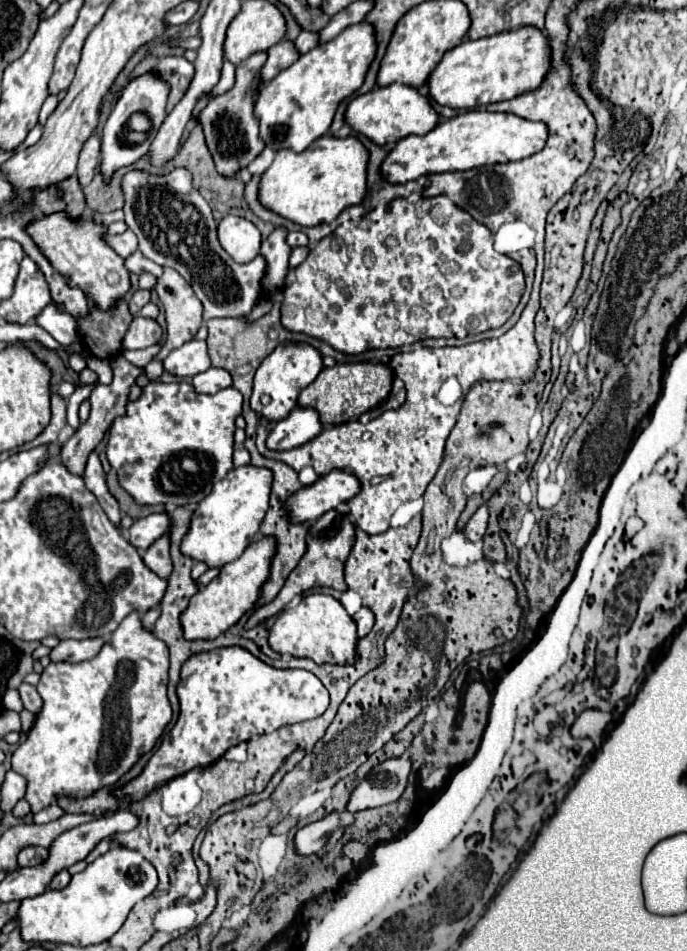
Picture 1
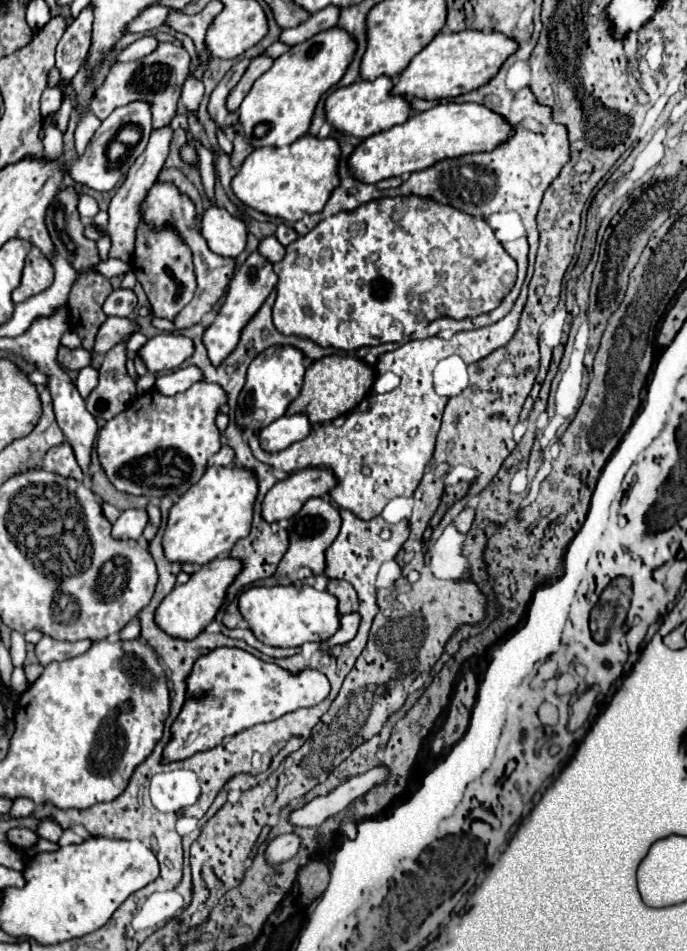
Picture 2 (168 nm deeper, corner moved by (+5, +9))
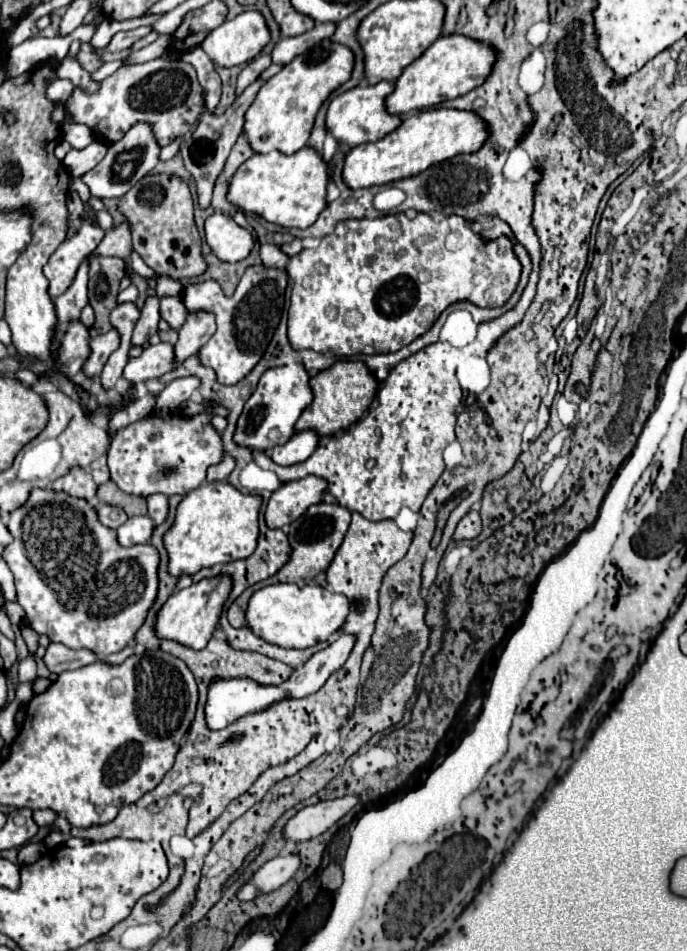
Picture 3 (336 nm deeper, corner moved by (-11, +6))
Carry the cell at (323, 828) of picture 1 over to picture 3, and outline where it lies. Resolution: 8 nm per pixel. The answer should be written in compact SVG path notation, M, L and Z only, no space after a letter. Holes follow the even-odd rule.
M282 854L270 862L266 862L262 868L258 868L252 878L240 886L236 892L238 900L254 900L260 894L268 894L272 890L278 890L284 886L298 870L300 860L296 860L294 854Z

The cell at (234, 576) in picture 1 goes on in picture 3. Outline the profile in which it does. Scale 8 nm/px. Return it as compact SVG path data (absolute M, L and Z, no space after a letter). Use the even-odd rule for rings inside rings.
M216 576L216 578L204 578L192 584L190 588L174 592L156 616L156 624L154 624L156 636L180 642L182 646L188 646L192 650L206 648L212 632L216 630L216 624L222 614L224 600L228 598L230 586L232 586L232 580L228 580L228 576Z

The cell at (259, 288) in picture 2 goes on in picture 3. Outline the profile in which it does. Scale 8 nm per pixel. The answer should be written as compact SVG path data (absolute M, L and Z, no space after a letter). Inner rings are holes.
M252 266L244 272L236 292L232 296L224 296L220 284L216 280L204 280L196 284L188 284L184 288L184 306L188 312L212 312L216 316L216 334L200 348L198 360L202 366L210 366L216 372L216 380L220 384L238 384L264 356L274 330L282 318L284 310L284 290L288 276L278 268Z

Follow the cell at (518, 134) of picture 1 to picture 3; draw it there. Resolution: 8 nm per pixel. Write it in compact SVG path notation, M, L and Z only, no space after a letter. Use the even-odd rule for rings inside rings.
M452 108L422 110L416 116L402 118L400 126L384 138L354 146L344 158L342 180L348 188L358 190L416 176L432 164L444 162L458 154L476 152L476 148L480 148L486 138L488 132L484 132L484 120L480 120L480 116L472 116L472 112Z

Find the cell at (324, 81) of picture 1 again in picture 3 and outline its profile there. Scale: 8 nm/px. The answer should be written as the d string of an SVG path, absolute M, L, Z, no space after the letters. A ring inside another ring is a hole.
M322 40L308 52L296 56L268 82L264 82L244 116L242 134L246 136L252 150L260 154L272 150L278 150L282 154L294 154L300 148L304 148L308 144L316 112L330 96L330 92L334 92L350 78L352 66L354 66L354 54L348 48L332 44L332 40Z

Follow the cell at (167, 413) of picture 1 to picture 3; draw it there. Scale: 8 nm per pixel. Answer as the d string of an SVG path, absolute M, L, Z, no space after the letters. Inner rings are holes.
M212 414L150 416L118 430L108 448L110 480L126 494L136 496L150 496L152 492L172 496L198 488L206 480L208 466L218 464L224 456L220 434L210 426L210 418Z

